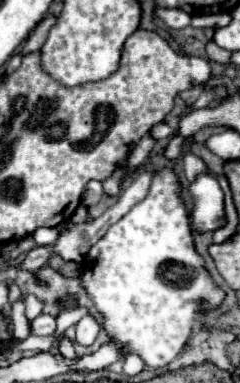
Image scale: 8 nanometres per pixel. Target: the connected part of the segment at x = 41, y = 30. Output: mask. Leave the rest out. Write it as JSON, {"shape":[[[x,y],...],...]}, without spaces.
{"shape":[[[47,16],[45,20],[41,20],[37,26],[35,26],[35,30],[31,32],[31,36],[27,38],[27,42],[23,44],[23,48],[21,48],[21,52],[23,54],[29,54],[29,52],[37,52],[37,50],[41,50],[41,46],[45,44],[45,40],[47,40],[47,32],[53,28],[57,24],[57,16]]]}

